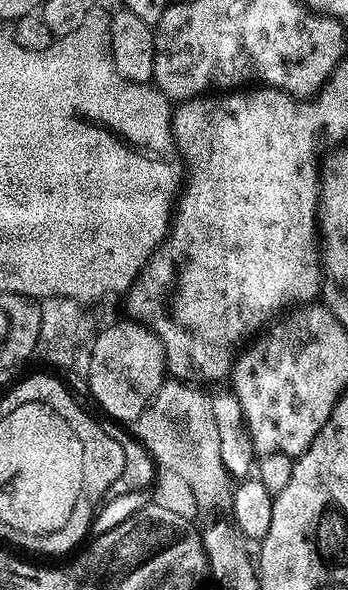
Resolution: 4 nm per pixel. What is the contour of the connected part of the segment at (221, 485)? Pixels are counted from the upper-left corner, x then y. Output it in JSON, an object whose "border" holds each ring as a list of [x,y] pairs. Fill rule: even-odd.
{"border":[[[173,378],[163,383],[152,402],[133,421],[132,432],[152,454],[159,469],[179,472],[183,483],[192,486],[199,506],[218,504],[228,492],[228,473],[220,458],[220,433],[212,418],[212,402],[201,387]]]}

